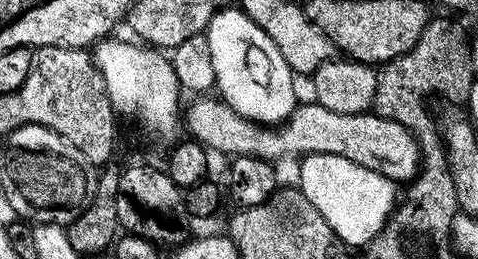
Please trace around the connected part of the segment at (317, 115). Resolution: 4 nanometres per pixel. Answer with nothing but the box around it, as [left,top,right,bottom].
[183,96,421,184]

